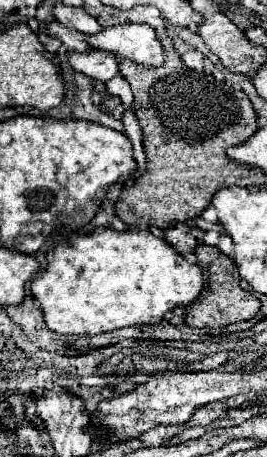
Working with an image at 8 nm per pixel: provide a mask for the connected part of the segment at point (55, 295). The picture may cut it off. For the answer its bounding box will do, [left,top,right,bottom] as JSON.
[30,228,204,336]

